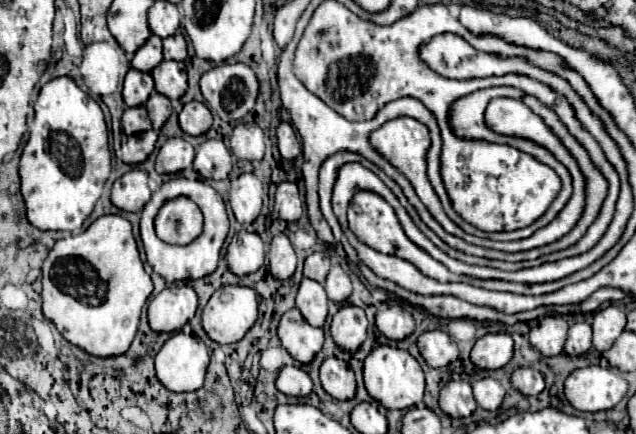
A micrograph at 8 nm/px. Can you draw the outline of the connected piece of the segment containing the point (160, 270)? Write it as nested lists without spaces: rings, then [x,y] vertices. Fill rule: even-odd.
[[[177,176],[173,180],[167,180],[161,184],[161,188],[157,192],[151,194],[151,200],[145,204],[145,208],[141,210],[141,240],[143,240],[143,248],[147,254],[147,264],[153,268],[153,272],[157,272],[159,276],[163,276],[167,282],[175,282],[175,280],[189,280],[189,278],[203,278],[207,274],[211,274],[217,268],[217,260],[219,260],[219,252],[221,246],[225,242],[225,236],[229,232],[229,220],[227,220],[227,212],[225,212],[225,202],[219,196],[217,190],[213,190],[209,184],[205,184],[203,180],[187,180],[183,176]],[[177,196],[187,196],[191,198],[203,212],[205,216],[205,224],[203,224],[203,232],[201,236],[197,236],[193,242],[185,244],[185,246],[171,246],[165,244],[163,240],[159,240],[155,236],[153,230],[153,218],[159,212],[159,208],[163,206],[163,202],[173,200]]]

